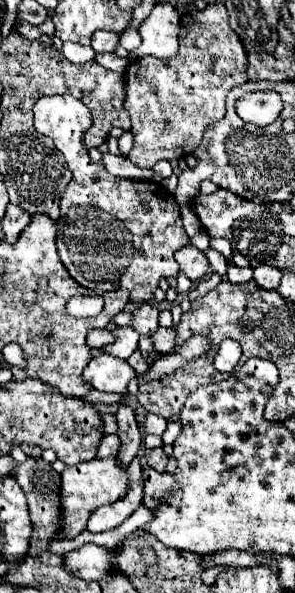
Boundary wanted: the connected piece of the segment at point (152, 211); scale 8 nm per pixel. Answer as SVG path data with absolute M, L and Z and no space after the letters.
M53 95L41 97L33 105L35 113L35 129L51 137L55 147L67 159L67 165L73 173L71 183L61 199L61 217L57 221L57 249L61 263L81 287L95 289L95 291L113 291L113 289L127 289L131 301L143 303L149 301L157 289L159 279L179 275L179 265L175 261L175 251L189 243L189 235L183 229L179 205L175 197L157 183L151 181L133 181L133 179L117 179L107 173L103 163L91 161L87 147L83 143L83 135L91 127L91 113L89 109L71 95Z

